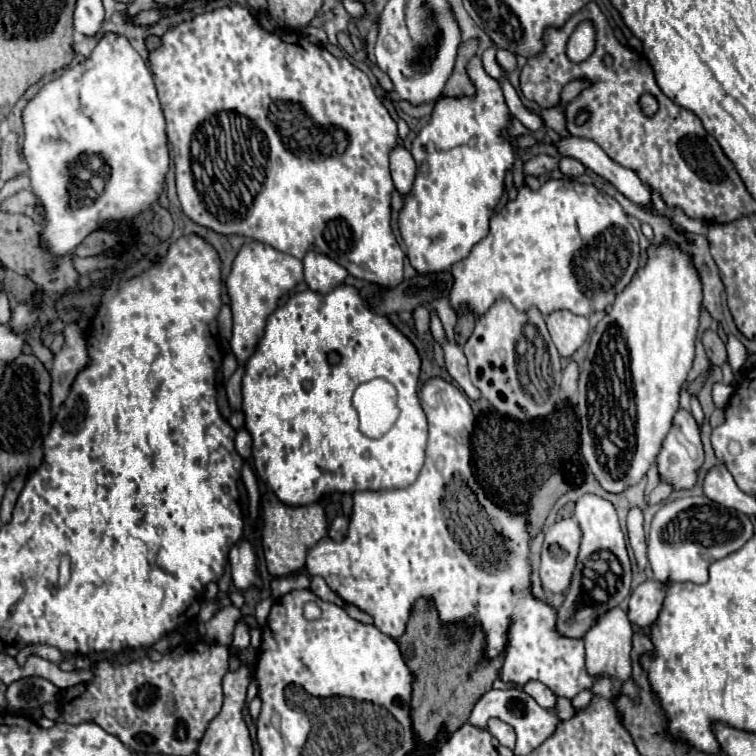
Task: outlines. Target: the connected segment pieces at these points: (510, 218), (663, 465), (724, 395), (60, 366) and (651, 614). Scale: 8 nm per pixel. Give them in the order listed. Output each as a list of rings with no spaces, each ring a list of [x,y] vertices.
[[[550,179],[536,191],[522,185],[516,199],[508,201],[502,211],[492,215],[490,233],[464,261],[452,265],[454,285],[450,291],[450,307],[456,311],[456,315],[470,311],[484,315],[494,301],[504,297],[512,301],[518,311],[536,307],[544,317],[548,317],[554,311],[568,309],[574,315],[588,317],[614,303],[614,295],[620,293],[634,277],[638,261],[638,235],[614,197],[598,193],[594,185],[582,185],[566,179]]]
[[[678,411],[674,415],[672,429],[666,435],[666,439],[662,443],[662,449],[660,449],[658,457],[656,457],[660,481],[672,485],[672,489],[676,489],[676,491],[692,489],[696,485],[696,481],[698,481],[698,471],[700,471],[702,463],[704,463],[704,451],[702,451],[702,441],[700,441],[698,425],[696,425],[696,421],[694,421],[694,417],[690,413]]]
[[[714,383],[714,387],[712,387],[712,401],[714,401],[714,405],[722,409],[722,407],[728,403],[728,399],[730,399],[732,391],[734,391],[734,389],[732,389],[730,385]]]
[[[70,323],[64,329],[64,335],[66,335],[66,343],[64,343],[62,351],[56,355],[56,359],[52,363],[52,369],[50,369],[50,373],[52,373],[52,403],[54,403],[54,411],[70,395],[70,387],[72,387],[76,375],[82,369],[86,369],[88,363],[90,363],[84,333],[78,329],[78,325]]]
[[[656,579],[640,583],[632,595],[628,605],[628,619],[640,627],[650,627],[654,619],[658,619],[668,587]]]

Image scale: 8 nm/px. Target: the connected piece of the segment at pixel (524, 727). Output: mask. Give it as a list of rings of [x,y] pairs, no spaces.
[[[512,687],[512,689],[506,689],[506,691],[498,691],[498,689],[492,689],[488,693],[484,693],[478,703],[474,705],[472,709],[472,715],[468,719],[470,725],[478,727],[478,729],[488,729],[488,719],[490,717],[496,717],[508,725],[514,727],[516,731],[516,747],[514,747],[514,755],[528,755],[532,749],[536,749],[538,745],[542,745],[558,727],[560,719],[550,713],[548,709],[542,709],[530,695],[526,695],[520,687]]]

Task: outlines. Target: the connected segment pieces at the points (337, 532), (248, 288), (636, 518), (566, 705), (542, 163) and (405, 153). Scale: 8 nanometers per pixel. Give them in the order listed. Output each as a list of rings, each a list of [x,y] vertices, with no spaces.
[[[340,515],[340,517],[336,517],[336,519],[332,521],[328,535],[330,535],[334,541],[340,541],[340,539],[344,539],[346,531],[348,531],[348,517]]]
[[[254,241],[254,243],[244,245],[240,249],[240,253],[236,255],[236,259],[232,263],[232,271],[226,279],[226,291],[228,291],[228,297],[230,297],[230,309],[232,309],[232,317],[234,317],[230,347],[232,347],[232,353],[238,361],[236,371],[232,373],[232,377],[226,383],[226,397],[228,397],[228,403],[234,411],[240,411],[240,405],[242,405],[242,395],[240,395],[242,375],[246,371],[246,361],[254,355],[254,351],[256,351],[256,347],[258,347],[258,343],[264,335],[266,319],[278,307],[278,299],[286,291],[296,287],[302,279],[304,279],[302,261],[292,257],[292,255],[280,253],[280,251],[272,249],[270,245]]]
[[[632,507],[628,511],[626,525],[628,525],[628,539],[634,549],[638,567],[644,569],[648,565],[648,557],[646,557],[646,541],[644,541],[644,515],[640,507]]]
[[[558,697],[556,715],[558,715],[562,721],[568,721],[568,719],[574,717],[574,709],[572,709],[572,705],[570,705],[570,699],[560,699],[560,697]]]
[[[536,155],[534,159],[530,159],[528,163],[524,163],[524,175],[544,175],[558,169],[558,157],[552,155]]]
[[[396,145],[390,151],[390,171],[392,171],[394,187],[402,195],[406,195],[412,189],[412,183],[414,183],[414,177],[416,177],[416,161],[406,147]]]

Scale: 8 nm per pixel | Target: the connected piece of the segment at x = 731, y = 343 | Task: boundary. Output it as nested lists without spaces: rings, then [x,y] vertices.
[[[728,338],[726,348],[728,363],[734,374],[740,373],[746,360],[746,348],[737,338]]]

